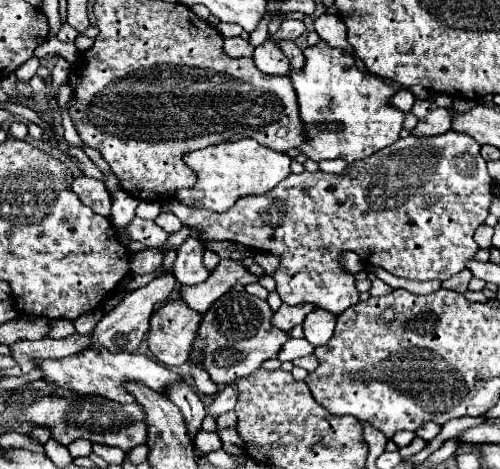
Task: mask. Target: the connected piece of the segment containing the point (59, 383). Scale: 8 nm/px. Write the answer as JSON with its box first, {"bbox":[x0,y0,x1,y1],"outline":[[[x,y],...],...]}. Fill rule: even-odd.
{"bbox":[34,347,182,403],"outline":[[[88,347],[78,355],[70,355],[64,359],[38,359],[34,363],[42,371],[42,379],[56,385],[56,387],[64,387],[64,389],[76,391],[80,395],[82,393],[96,393],[96,395],[102,395],[102,397],[118,401],[118,403],[132,403],[134,401],[134,397],[130,393],[126,393],[126,389],[124,389],[126,381],[140,381],[154,391],[164,391],[164,387],[168,383],[182,379],[180,375],[172,373],[170,369],[152,361],[146,355],[140,355],[140,353],[136,353],[136,355],[134,353],[116,353],[114,355],[114,353],[106,351],[104,347],[100,351]]]}

